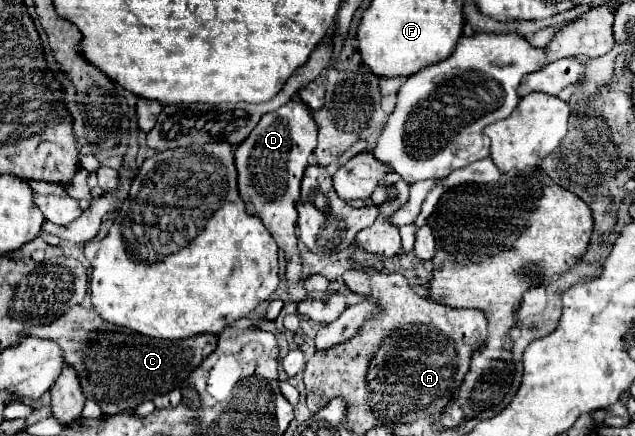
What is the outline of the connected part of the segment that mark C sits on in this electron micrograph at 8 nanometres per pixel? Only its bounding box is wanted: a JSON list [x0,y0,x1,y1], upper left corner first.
[27,305,217,415]

